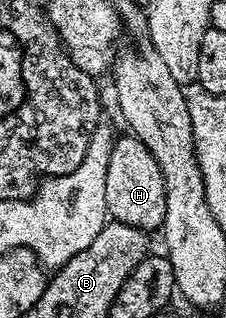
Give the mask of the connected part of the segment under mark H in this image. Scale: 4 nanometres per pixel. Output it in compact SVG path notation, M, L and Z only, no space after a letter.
M124 134L121 140L119 137L113 143L110 162L106 166L106 206L108 216L118 222L126 222L126 226L134 226L149 234L155 233L155 228L156 231L163 229L166 218L166 186L162 178L162 170L154 158L154 154L150 154L150 150L145 144L131 134Z

